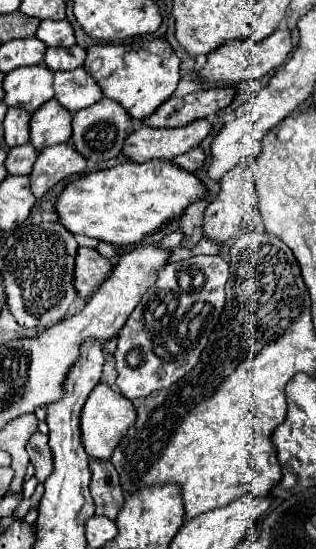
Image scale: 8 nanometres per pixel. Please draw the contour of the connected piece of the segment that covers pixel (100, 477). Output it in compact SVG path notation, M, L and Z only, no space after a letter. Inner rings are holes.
M91 461L91 475L89 489L95 501L95 515L103 515L115 521L125 503L115 467L111 461Z

